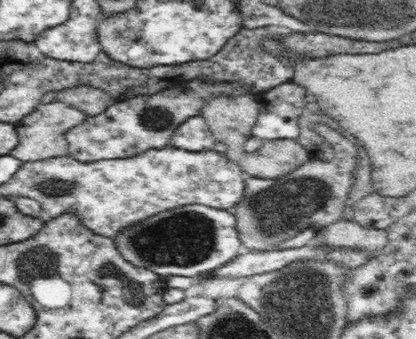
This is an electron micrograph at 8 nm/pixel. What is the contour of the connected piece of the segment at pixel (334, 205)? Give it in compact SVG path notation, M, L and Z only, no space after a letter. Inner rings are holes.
M312 158L309 162L299 165L299 168L293 169L291 173L276 179L247 176L242 201L230 210L235 216L235 230L239 234L239 241L244 252L275 250L282 241L295 237L301 230L307 230L309 227L325 228L327 225L341 219L348 211L346 200L351 185L353 185L353 178L351 177L353 177L354 169L355 161L351 161L349 165L343 165L343 161L336 159L325 162Z

